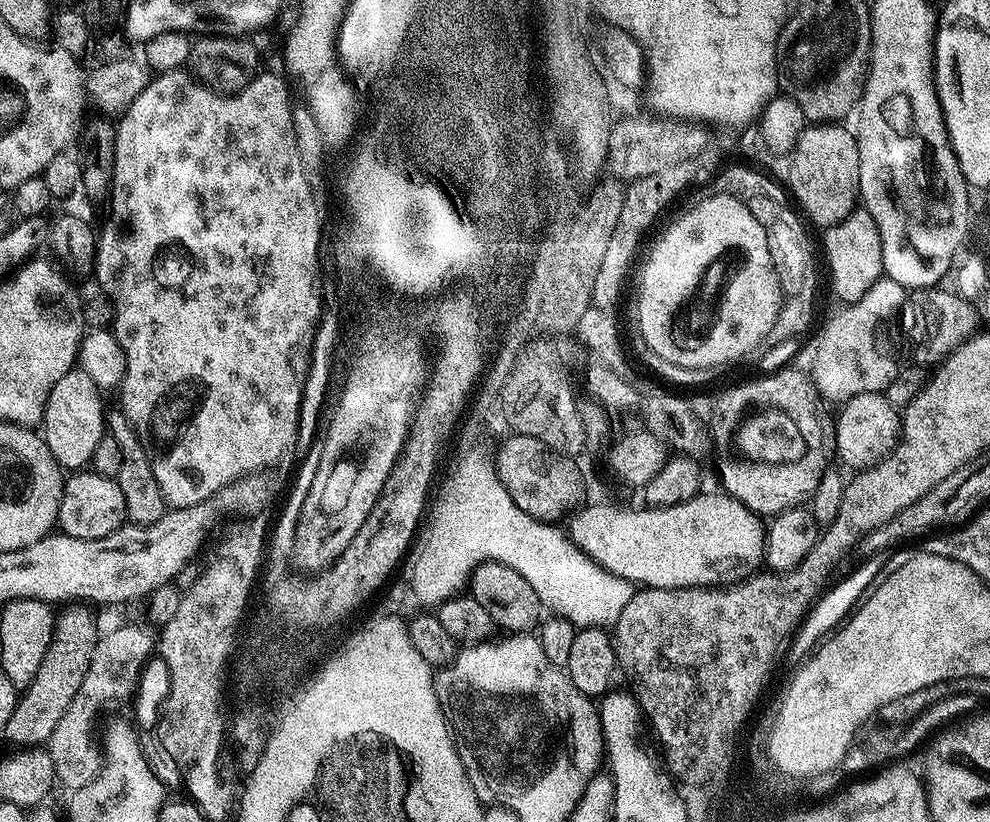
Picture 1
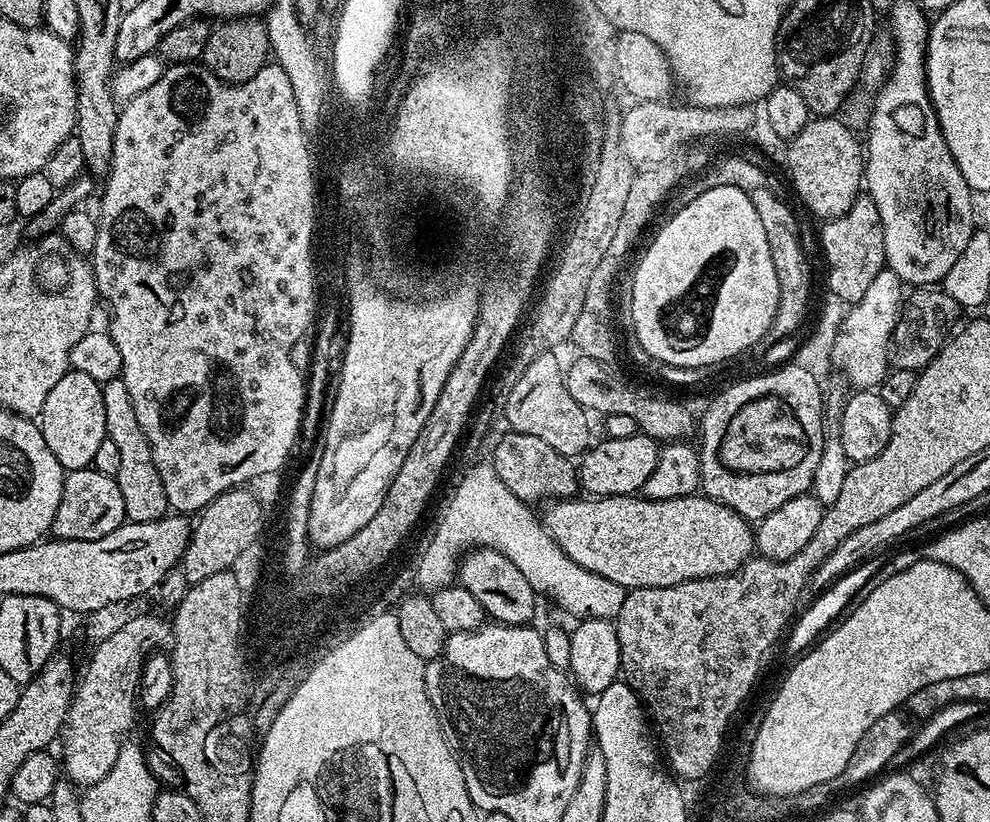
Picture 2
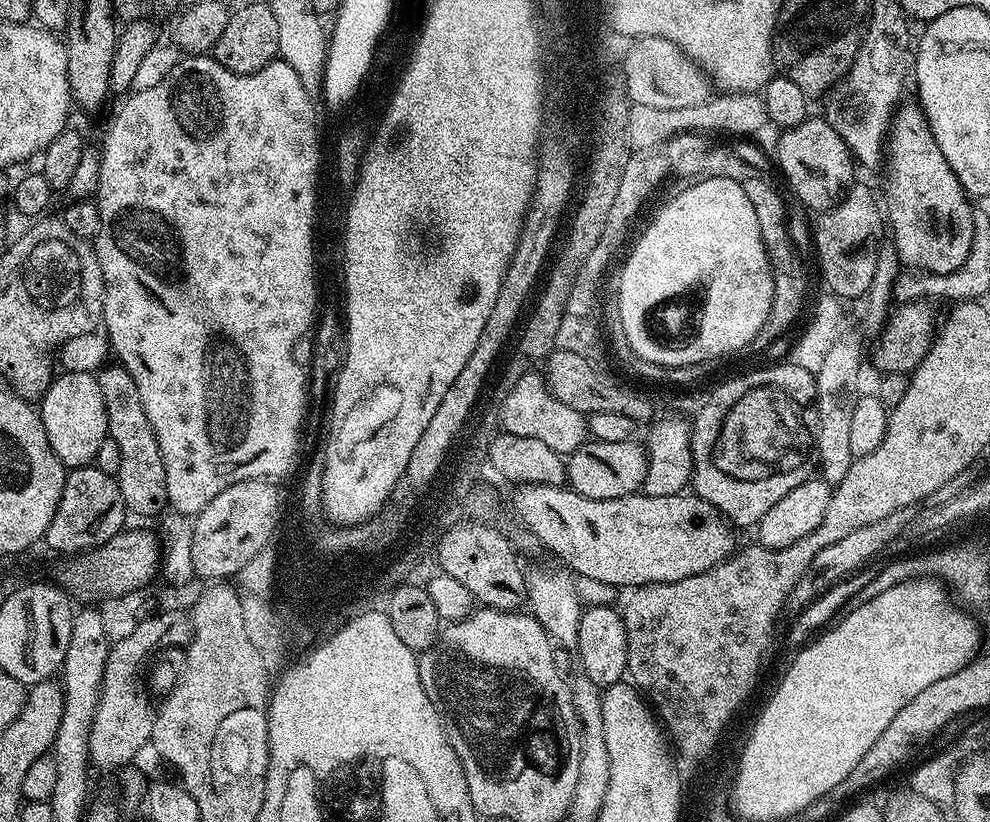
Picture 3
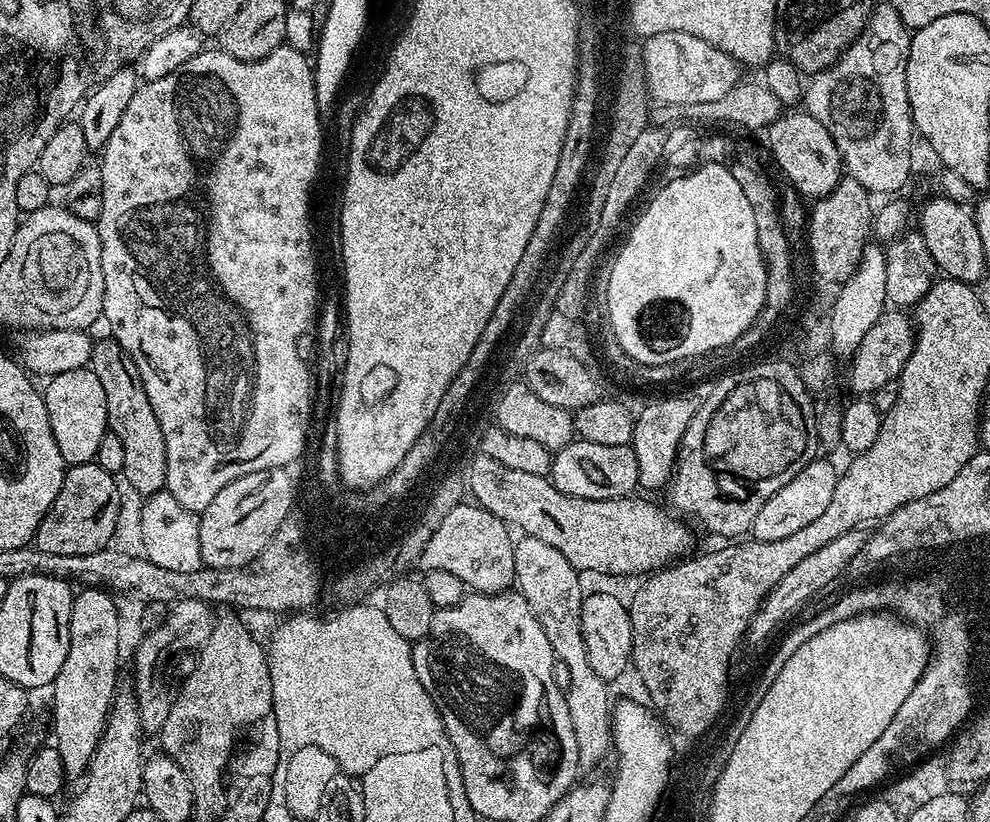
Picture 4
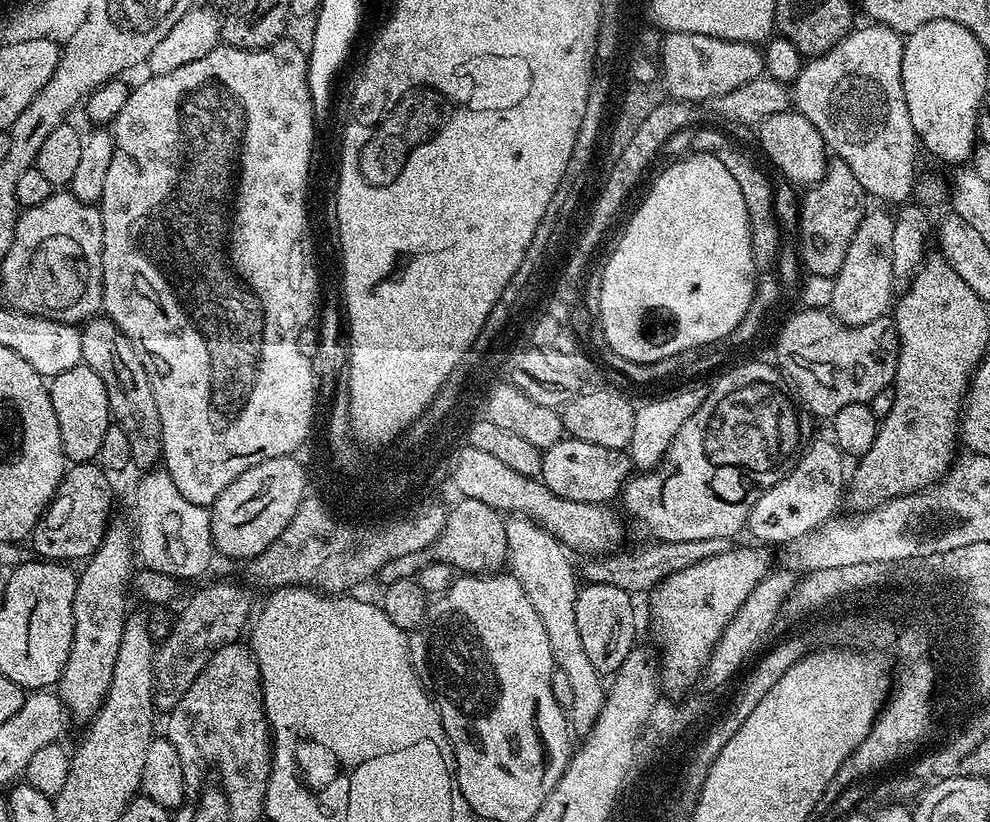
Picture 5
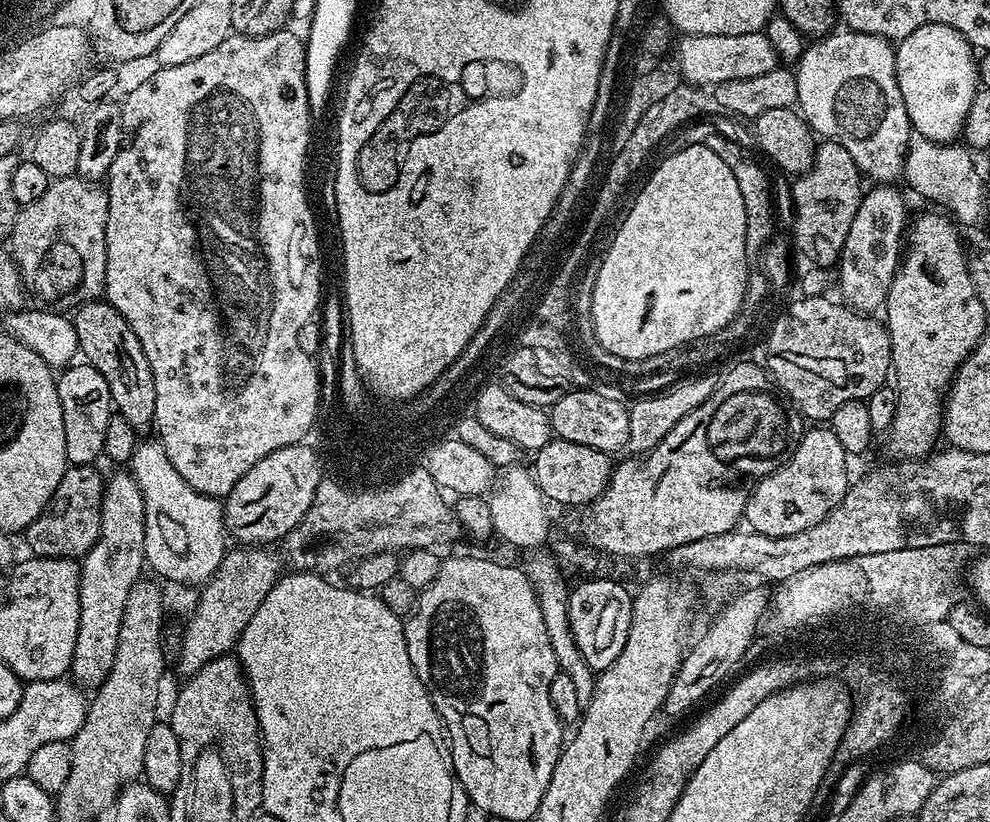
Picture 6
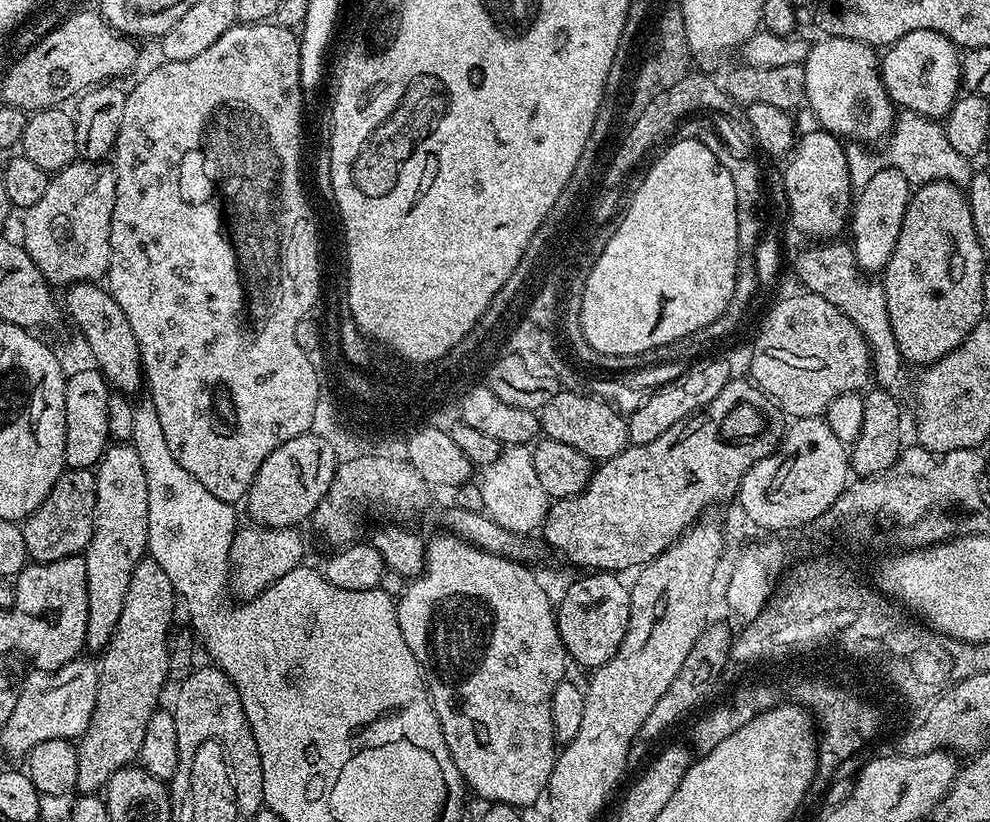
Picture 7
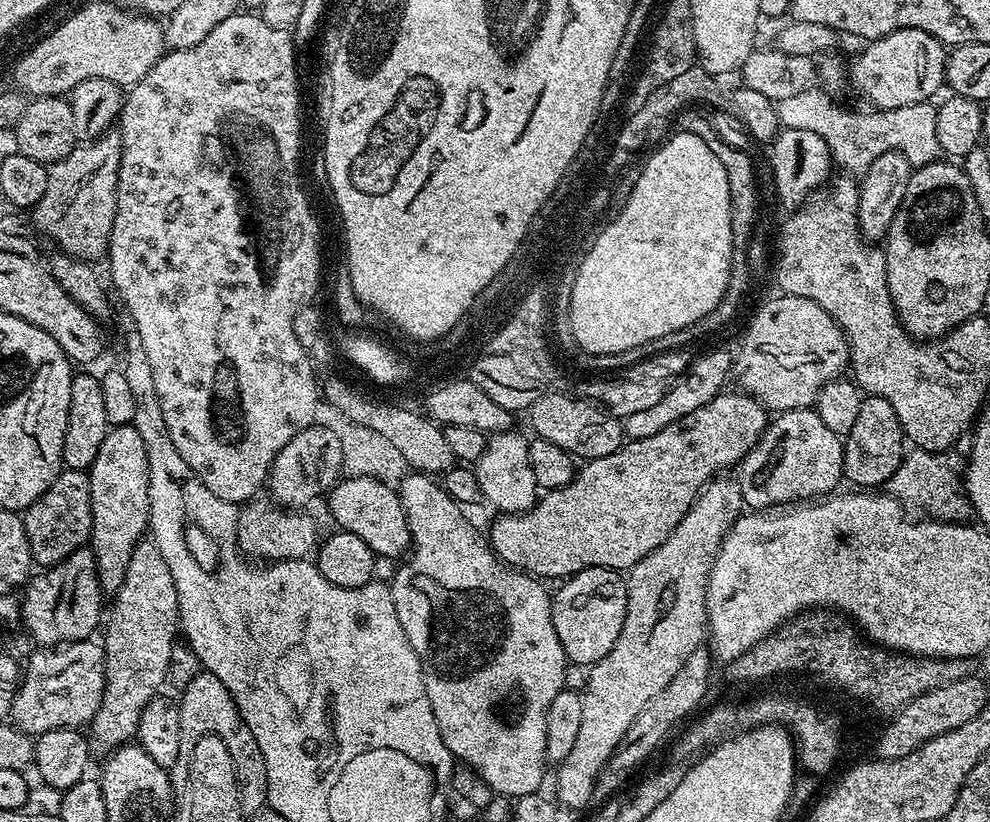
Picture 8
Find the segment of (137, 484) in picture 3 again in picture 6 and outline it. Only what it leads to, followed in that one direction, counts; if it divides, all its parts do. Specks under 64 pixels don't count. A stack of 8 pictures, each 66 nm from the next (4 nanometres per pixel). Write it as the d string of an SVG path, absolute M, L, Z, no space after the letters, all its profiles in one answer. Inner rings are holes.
M97 298L75 309L76 316L71 317L77 330L77 342L83 359L94 365L98 374L106 378L106 386L110 386L112 407L137 434L153 427L154 424L154 374L150 374L150 362L146 362L146 354L142 350L142 342L138 342L138 334L130 330L126 318L114 310L107 299Z

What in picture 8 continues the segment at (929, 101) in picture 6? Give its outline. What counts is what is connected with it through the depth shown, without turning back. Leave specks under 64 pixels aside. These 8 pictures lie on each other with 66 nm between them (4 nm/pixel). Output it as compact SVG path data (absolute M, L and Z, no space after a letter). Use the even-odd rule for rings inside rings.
M903 28L886 34L881 40L873 40L868 48L852 64L850 80L862 95L868 96L871 107L876 110L897 108L907 104L927 101L941 87L945 87L945 45L930 34L913 28Z

